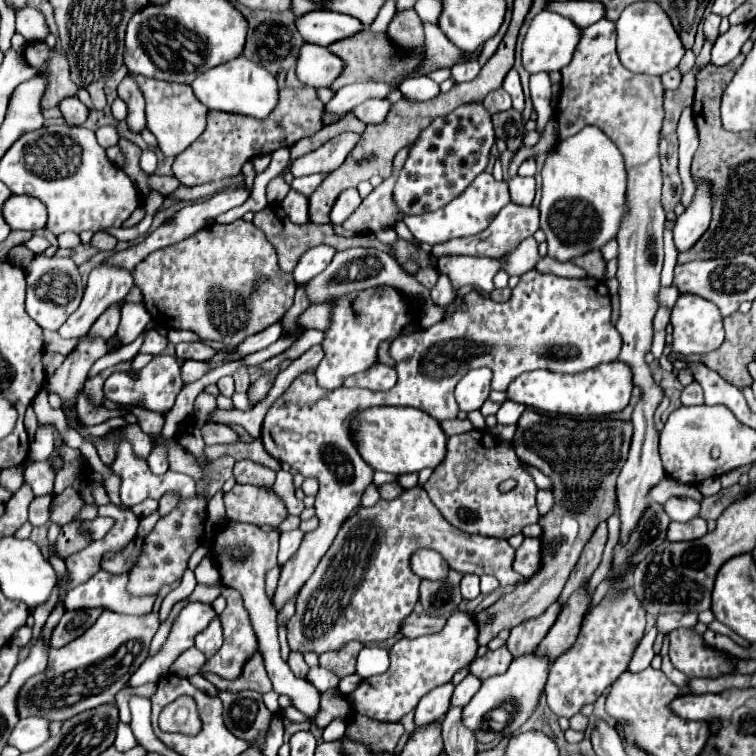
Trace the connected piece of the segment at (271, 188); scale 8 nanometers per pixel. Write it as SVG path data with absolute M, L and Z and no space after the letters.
M274 177L274 179L268 183L268 187L266 187L268 203L270 203L270 205L280 205L288 191L290 191L290 185L288 185L282 177Z

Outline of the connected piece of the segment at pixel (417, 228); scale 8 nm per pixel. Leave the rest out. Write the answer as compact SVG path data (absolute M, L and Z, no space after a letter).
M480 173L468 189L464 189L458 197L454 197L448 205L436 209L436 211L424 211L420 215L406 215L402 221L406 227L412 231L412 235L418 241L426 243L442 243L452 237L472 237L484 231L490 221L498 215L498 211L510 203L510 193L508 193L508 183L506 181L496 181L492 173Z

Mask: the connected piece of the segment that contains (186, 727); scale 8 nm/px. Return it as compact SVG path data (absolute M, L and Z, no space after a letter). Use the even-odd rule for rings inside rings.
M180 701L180 713L176 713L176 715L170 713L170 705L166 705L162 709L160 729L184 733L184 735L198 735L202 731L202 719L198 719L198 715L194 715L194 703Z

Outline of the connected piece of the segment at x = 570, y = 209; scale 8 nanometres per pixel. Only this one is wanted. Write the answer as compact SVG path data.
M584 127L580 133L554 145L542 169L542 199L540 199L540 229L546 233L548 257L566 263L588 251L600 251L608 241L616 239L622 219L628 213L626 201L626 169L618 147L598 129Z

